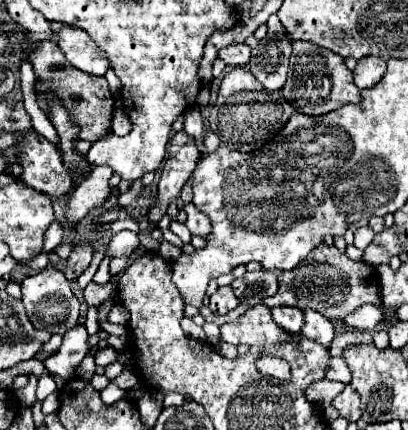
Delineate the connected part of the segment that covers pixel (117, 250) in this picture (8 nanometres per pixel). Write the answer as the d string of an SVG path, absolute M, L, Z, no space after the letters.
M123 230L117 236L111 238L111 242L107 244L107 252L105 256L109 258L117 258L117 256L131 256L131 252L139 246L139 236L137 232L131 230Z

